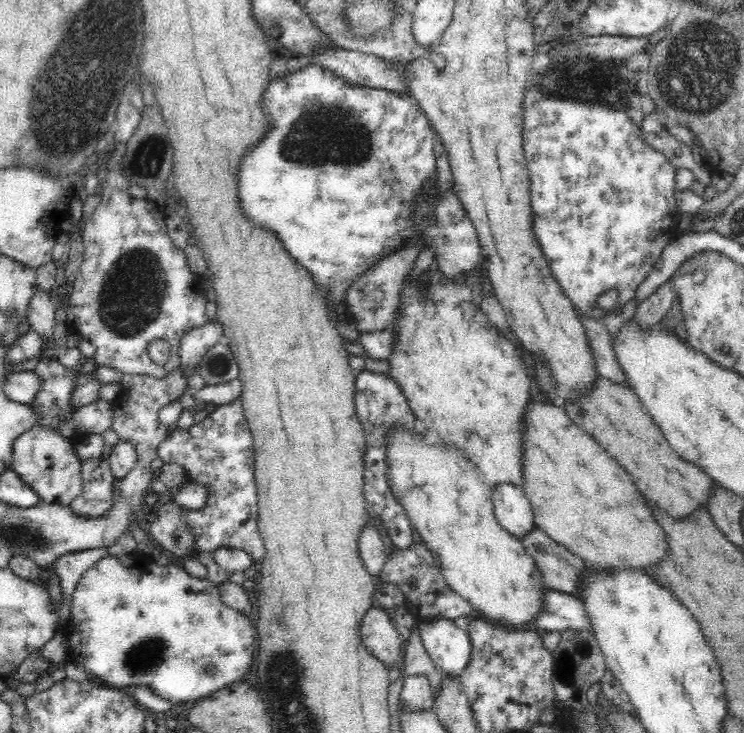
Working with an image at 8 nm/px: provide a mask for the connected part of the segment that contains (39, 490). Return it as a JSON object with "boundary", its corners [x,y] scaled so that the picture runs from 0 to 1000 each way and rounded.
{"boundary":[[[48,578],[31,589],[16,603],[16,633],[30,659],[40,663],[52,683],[62,689],[93,692],[113,668],[113,653],[109,648],[109,628],[101,608],[75,587],[65,587]]]}

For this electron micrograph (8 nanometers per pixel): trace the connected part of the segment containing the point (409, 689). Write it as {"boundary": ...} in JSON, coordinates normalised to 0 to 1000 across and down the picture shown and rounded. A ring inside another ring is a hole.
{"boundary":[[[551,921],[543,925],[536,952],[536,966],[540,973],[578,970],[583,956],[581,936],[573,921]]]}

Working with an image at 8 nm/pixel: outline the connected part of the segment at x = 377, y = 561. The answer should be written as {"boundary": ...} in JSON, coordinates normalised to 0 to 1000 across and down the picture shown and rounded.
{"boundary":[[[500,718],[487,722],[484,737],[484,763],[491,776],[500,784],[509,783],[520,767],[515,734]]]}

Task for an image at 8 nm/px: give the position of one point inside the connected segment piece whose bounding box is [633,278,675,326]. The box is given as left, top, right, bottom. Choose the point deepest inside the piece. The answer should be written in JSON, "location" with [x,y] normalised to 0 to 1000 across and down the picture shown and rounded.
{"location":[872,426]}

